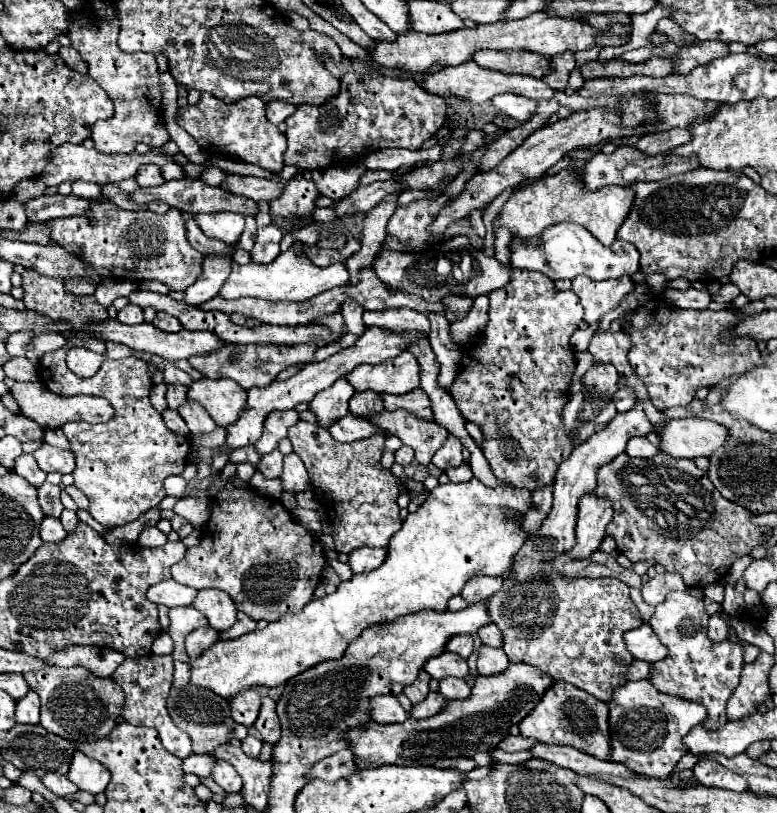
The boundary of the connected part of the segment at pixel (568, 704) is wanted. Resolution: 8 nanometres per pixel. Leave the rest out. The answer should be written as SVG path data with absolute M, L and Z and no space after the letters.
M557 680L543 694L541 702L523 718L519 724L521 736L535 738L545 744L565 744L573 746L589 756L599 760L611 760L611 736L609 736L609 708L605 702L597 700L593 694L583 692L581 688Z

